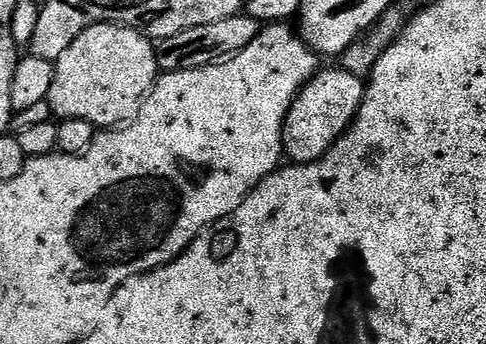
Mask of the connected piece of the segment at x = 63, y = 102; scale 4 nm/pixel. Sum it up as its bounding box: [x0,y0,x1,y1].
[48,22,159,128]

